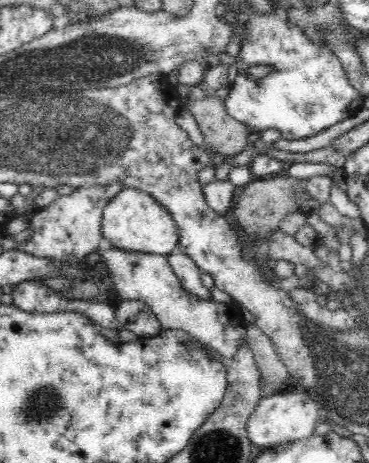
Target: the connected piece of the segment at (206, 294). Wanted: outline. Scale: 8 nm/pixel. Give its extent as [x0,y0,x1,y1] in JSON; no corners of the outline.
[167,253,213,300]

